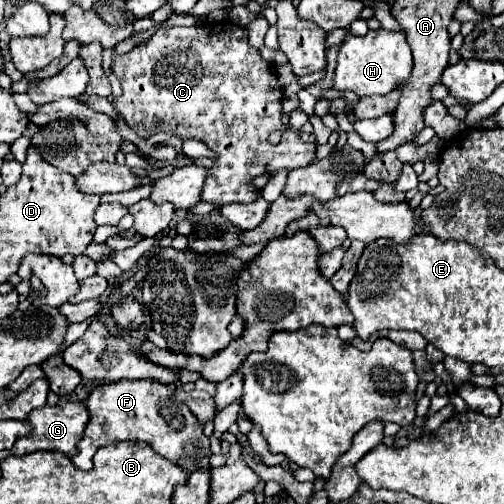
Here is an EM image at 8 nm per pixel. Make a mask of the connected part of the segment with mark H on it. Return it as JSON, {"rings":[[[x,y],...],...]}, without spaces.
{"rings":[[[385,29],[369,31],[365,37],[347,33],[341,43],[339,55],[337,55],[333,89],[353,91],[359,97],[387,95],[399,83],[403,83],[411,77],[411,67],[413,67],[413,59],[411,59],[411,51],[409,51],[409,45],[407,45],[403,33],[385,31]]]}

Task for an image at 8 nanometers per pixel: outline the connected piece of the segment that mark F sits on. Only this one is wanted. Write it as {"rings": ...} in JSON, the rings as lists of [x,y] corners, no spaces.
{"rings":[[[135,379],[135,381],[113,381],[95,387],[85,397],[85,407],[89,411],[89,423],[83,431],[81,441],[77,443],[77,455],[73,455],[73,463],[81,469],[93,467],[93,455],[99,447],[117,443],[117,441],[145,441],[159,455],[171,459],[181,465],[185,471],[195,471],[199,467],[209,467],[209,439],[199,427],[197,419],[191,415],[189,407],[175,399],[175,389],[163,385],[159,381]]]}

